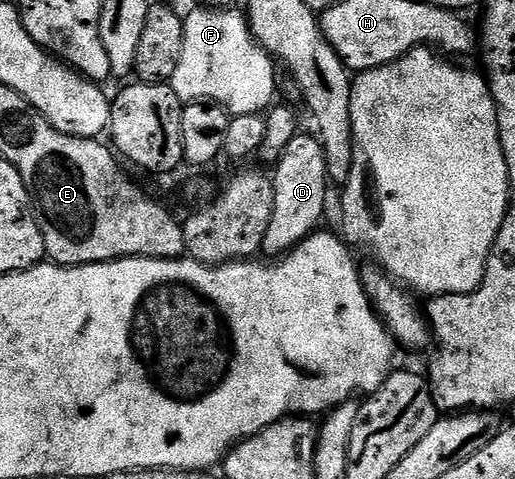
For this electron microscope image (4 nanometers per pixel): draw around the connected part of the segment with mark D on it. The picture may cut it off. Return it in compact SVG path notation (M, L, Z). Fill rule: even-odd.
M300 132L293 140L289 140L285 152L274 163L273 170L273 220L269 220L269 232L265 232L262 253L282 256L320 229L319 221L327 206L327 186L329 187L323 145L318 137L311 135L310 138L306 132Z

